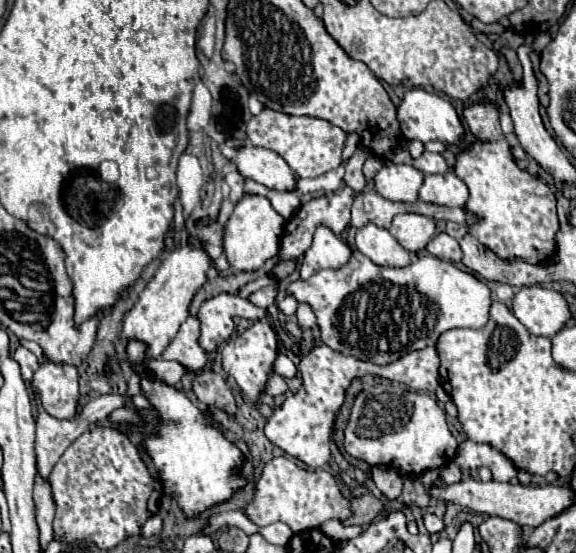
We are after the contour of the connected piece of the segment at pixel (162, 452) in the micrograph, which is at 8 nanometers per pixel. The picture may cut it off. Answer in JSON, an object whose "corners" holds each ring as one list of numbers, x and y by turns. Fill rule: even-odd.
{"corners":[[150,379,142,381,142,389,150,395,150,401,162,419,158,435,144,439,144,443,156,465,158,477,164,481,166,493,176,495,180,509,188,517,230,499,232,491,244,485,244,481,234,473,234,469,242,463,240,449,232,445,216,427,208,427,206,411,196,407,184,393]]}

